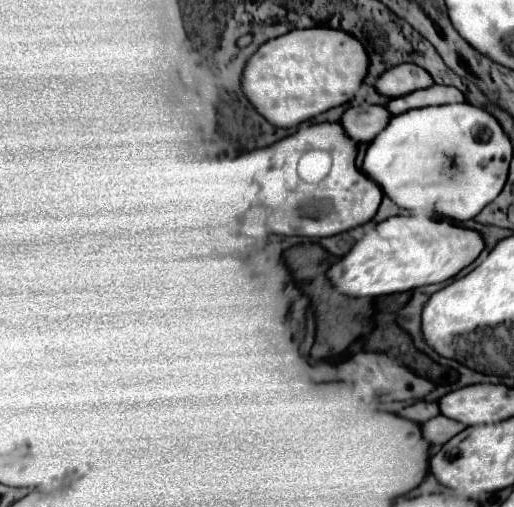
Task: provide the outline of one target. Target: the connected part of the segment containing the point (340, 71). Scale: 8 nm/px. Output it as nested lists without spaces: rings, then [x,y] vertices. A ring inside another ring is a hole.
[[[331,28],[291,30],[265,42],[245,64],[241,90],[273,126],[291,128],[349,102],[367,74],[367,54],[353,36]]]

